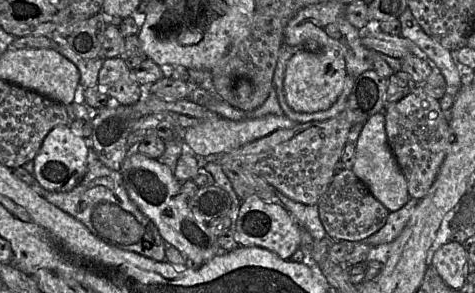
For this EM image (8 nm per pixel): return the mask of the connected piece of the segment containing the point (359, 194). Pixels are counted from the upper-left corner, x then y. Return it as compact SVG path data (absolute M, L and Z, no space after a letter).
M351 169L334 174L318 201L319 218L326 233L334 240L361 242L378 232L386 223L389 211L371 194Z

